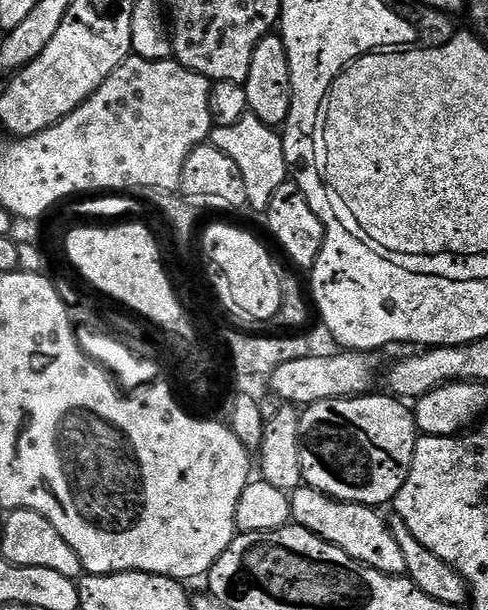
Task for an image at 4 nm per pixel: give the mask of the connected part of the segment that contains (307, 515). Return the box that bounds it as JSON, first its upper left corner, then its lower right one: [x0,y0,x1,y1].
[289,486,407,576]

